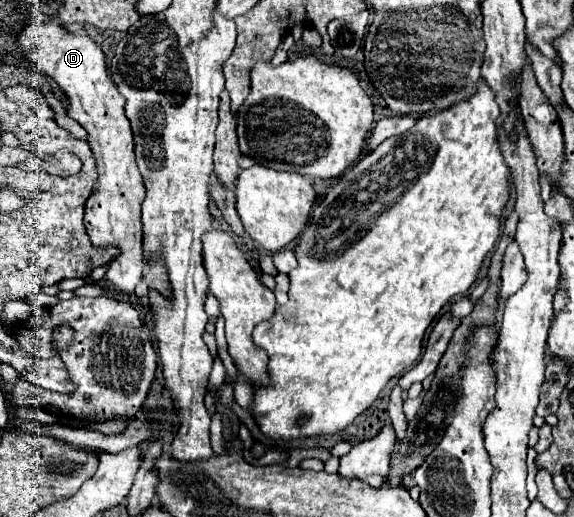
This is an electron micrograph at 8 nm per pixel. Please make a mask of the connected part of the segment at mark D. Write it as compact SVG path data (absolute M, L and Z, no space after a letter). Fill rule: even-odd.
M31 19L17 35L17 47L61 87L69 101L67 115L87 131L87 143L93 151L99 177L85 205L85 227L93 245L115 245L121 249L121 255L109 263L107 279L123 293L133 293L143 275L141 203L145 199L145 187L135 165L129 119L123 113L125 97L119 95L117 85L107 75L101 47L87 35L67 31L57 19Z

